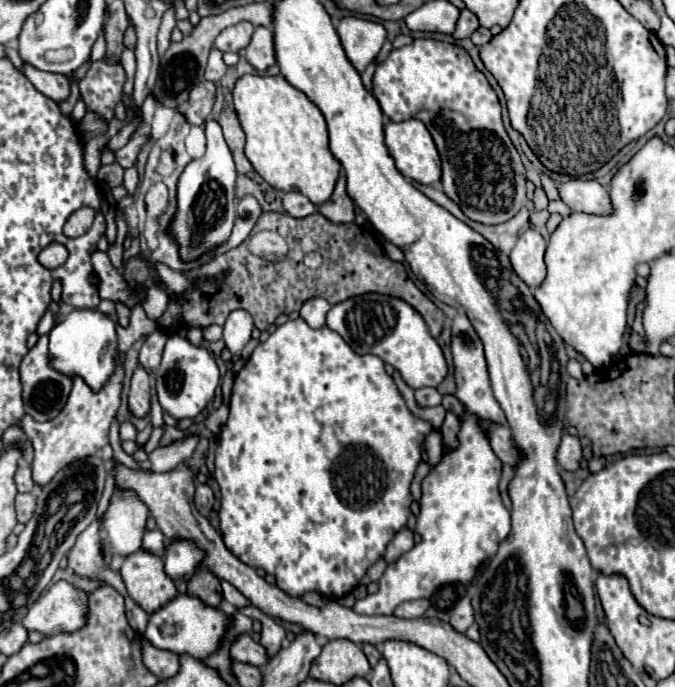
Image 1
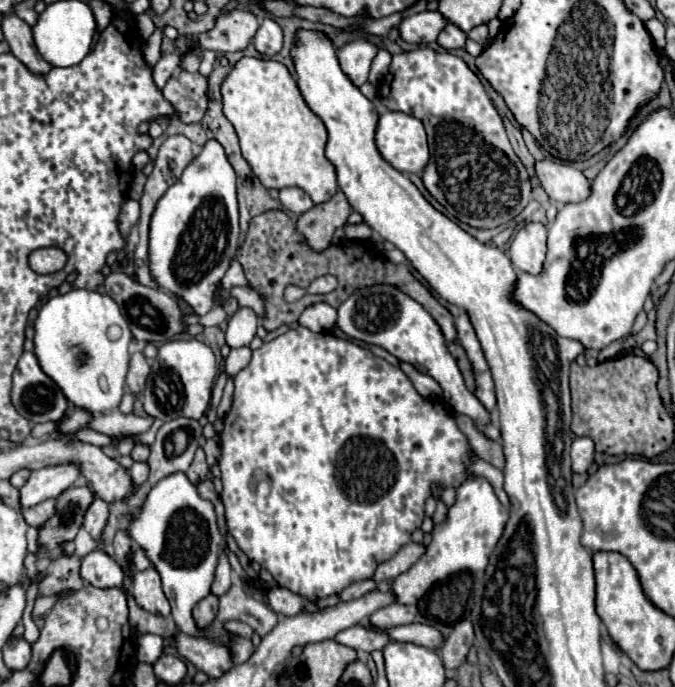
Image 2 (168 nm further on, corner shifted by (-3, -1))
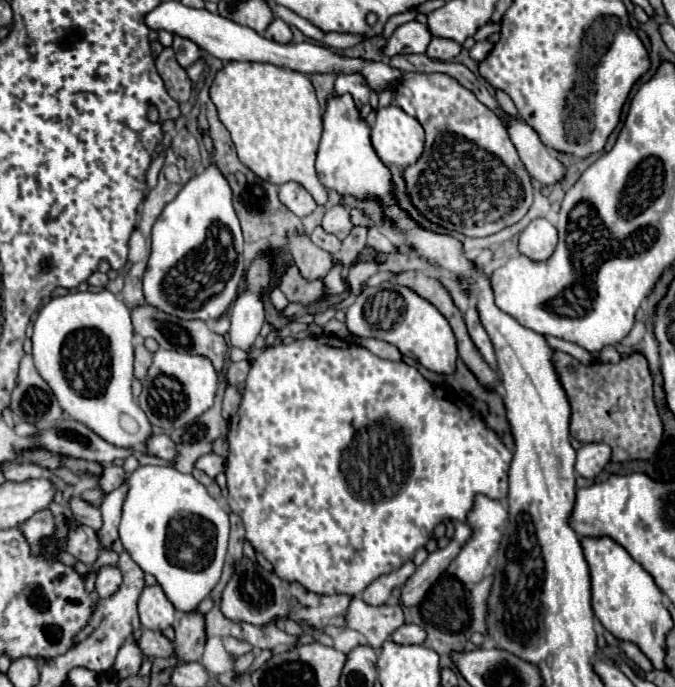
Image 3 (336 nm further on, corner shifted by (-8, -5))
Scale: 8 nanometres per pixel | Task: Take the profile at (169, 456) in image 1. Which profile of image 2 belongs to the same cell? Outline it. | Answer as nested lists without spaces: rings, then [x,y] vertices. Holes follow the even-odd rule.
[[[135,462],[131,468],[129,468],[129,474],[131,474],[131,478],[133,478],[133,482],[139,486],[139,484],[143,484],[145,480],[147,480],[147,476],[149,476],[149,472],[147,472],[147,462]]]

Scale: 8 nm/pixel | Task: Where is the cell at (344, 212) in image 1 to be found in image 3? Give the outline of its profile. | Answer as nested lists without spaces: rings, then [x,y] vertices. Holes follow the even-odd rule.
[[[290,234],[288,236],[288,246],[294,256],[298,272],[308,280],[318,280],[326,276],[326,272],[332,268],[332,256],[324,252],[322,248],[314,246],[308,236],[300,234]]]

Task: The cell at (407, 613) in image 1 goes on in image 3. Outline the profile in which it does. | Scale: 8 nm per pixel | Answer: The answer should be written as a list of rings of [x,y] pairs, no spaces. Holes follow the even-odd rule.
[[[352,598],[346,614],[344,626],[360,632],[366,642],[374,648],[382,646],[384,640],[404,624],[404,612],[400,604],[370,606],[362,598]]]

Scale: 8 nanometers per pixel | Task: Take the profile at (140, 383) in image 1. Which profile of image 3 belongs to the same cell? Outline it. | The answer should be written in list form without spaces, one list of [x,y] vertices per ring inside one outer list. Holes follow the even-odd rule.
[[[138,344],[134,348],[134,376],[136,378],[144,378],[148,368],[150,368],[150,364],[152,364],[152,352],[146,350],[144,344]]]

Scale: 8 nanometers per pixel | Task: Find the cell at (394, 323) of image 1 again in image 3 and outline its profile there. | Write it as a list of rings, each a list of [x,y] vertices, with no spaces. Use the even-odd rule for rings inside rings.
[[[382,282],[378,286],[368,286],[360,292],[360,296],[356,298],[356,302],[346,310],[346,326],[354,336],[366,336],[366,338],[378,338],[384,342],[394,344],[404,356],[410,356],[414,360],[418,360],[422,366],[426,366],[432,372],[438,374],[452,374],[456,368],[456,338],[452,334],[452,328],[448,324],[448,320],[438,312],[438,308],[434,304],[430,304],[428,300],[424,300],[422,296],[418,296],[414,290],[410,290],[408,286],[402,284],[394,284],[394,282]]]

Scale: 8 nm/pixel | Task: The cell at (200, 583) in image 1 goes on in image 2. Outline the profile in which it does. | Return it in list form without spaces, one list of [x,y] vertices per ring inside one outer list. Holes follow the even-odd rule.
[[[209,594],[203,600],[199,600],[199,604],[195,604],[193,618],[199,628],[207,628],[213,624],[213,620],[217,616],[217,606],[219,606],[219,598],[215,594]]]

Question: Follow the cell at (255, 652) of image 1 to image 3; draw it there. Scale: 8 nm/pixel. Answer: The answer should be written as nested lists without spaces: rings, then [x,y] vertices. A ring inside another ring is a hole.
[[[138,466],[132,474],[128,474],[126,484],[128,492],[124,498],[120,522],[120,540],[126,552],[144,572],[158,580],[174,608],[194,612],[220,580],[230,532],[228,514],[218,500],[208,496],[204,484],[200,484],[192,474],[182,474],[172,466]]]

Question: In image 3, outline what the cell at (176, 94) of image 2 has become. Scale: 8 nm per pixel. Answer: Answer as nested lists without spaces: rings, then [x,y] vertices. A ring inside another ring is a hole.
[[[164,48],[158,54],[158,58],[156,58],[156,70],[158,70],[160,78],[164,80],[164,86],[166,86],[168,94],[176,102],[190,100],[192,82],[190,82],[186,70],[176,62],[176,56],[174,56],[174,50],[172,48]]]

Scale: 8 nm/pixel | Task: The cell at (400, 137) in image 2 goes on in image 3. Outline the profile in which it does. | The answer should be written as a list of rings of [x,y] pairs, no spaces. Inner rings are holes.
[[[396,104],[376,112],[370,138],[382,162],[392,162],[402,168],[414,164],[424,148],[424,128]]]

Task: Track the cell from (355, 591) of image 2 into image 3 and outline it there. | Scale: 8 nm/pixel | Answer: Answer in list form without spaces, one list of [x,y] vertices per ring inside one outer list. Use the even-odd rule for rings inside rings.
[[[242,556],[240,562],[234,562],[234,574],[230,582],[226,584],[220,600],[220,612],[232,622],[246,622],[254,626],[264,626],[264,624],[276,624],[284,622],[286,618],[298,622],[298,624],[308,624],[312,628],[322,628],[328,624],[338,622],[338,618],[344,616],[348,610],[352,598],[344,594],[334,594],[334,596],[316,596],[314,592],[308,592],[300,588],[296,582],[286,582],[276,576],[276,572],[270,572],[268,568],[262,568],[260,564],[252,564],[250,558]]]

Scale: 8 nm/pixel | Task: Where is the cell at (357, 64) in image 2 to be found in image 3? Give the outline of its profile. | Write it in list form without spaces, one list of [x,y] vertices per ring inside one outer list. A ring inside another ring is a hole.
[[[340,74],[336,78],[336,84],[334,84],[334,92],[338,96],[342,94],[350,94],[354,98],[354,104],[360,108],[364,104],[368,104],[368,98],[370,98],[370,90],[364,86],[362,78],[358,74]]]

